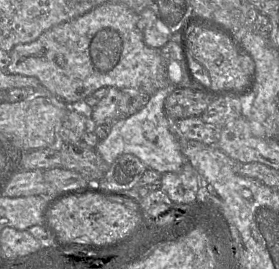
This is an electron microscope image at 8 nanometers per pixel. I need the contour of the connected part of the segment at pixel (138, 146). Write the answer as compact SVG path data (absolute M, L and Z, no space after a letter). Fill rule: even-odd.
M171 86L155 91L147 104L136 113L113 122L109 135L100 140L95 150L103 160L111 165L120 155L132 154L139 158L148 168L160 174L179 172L188 162L181 153L181 145L170 131L171 121L164 112L164 101L171 92Z

